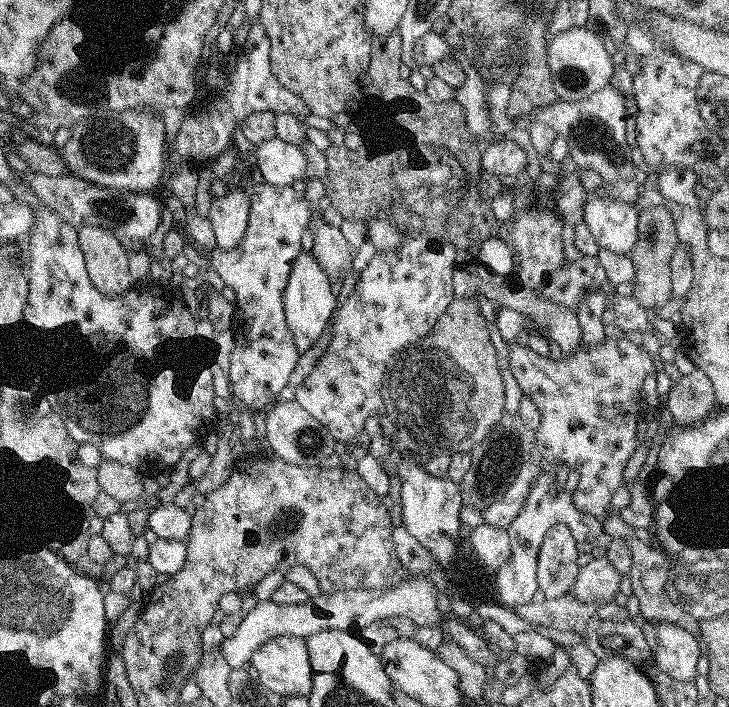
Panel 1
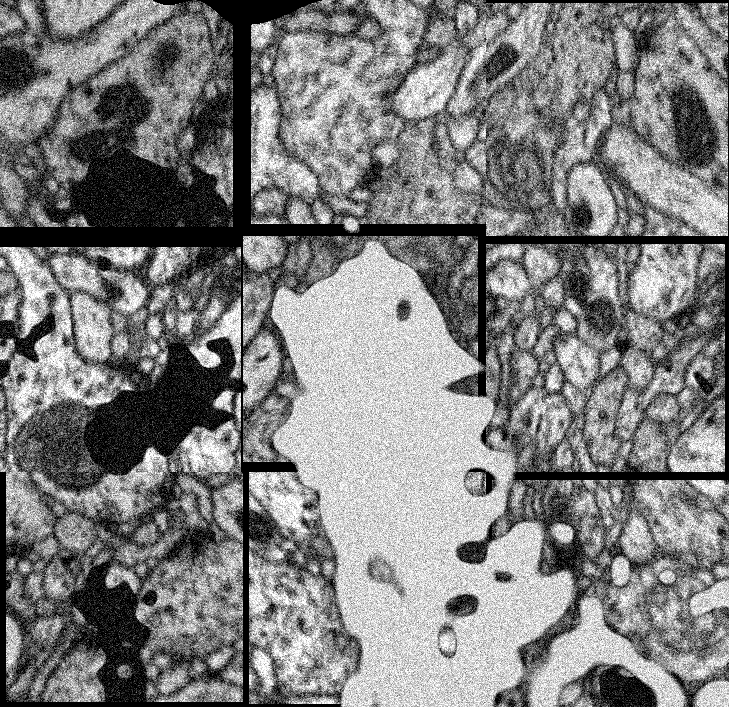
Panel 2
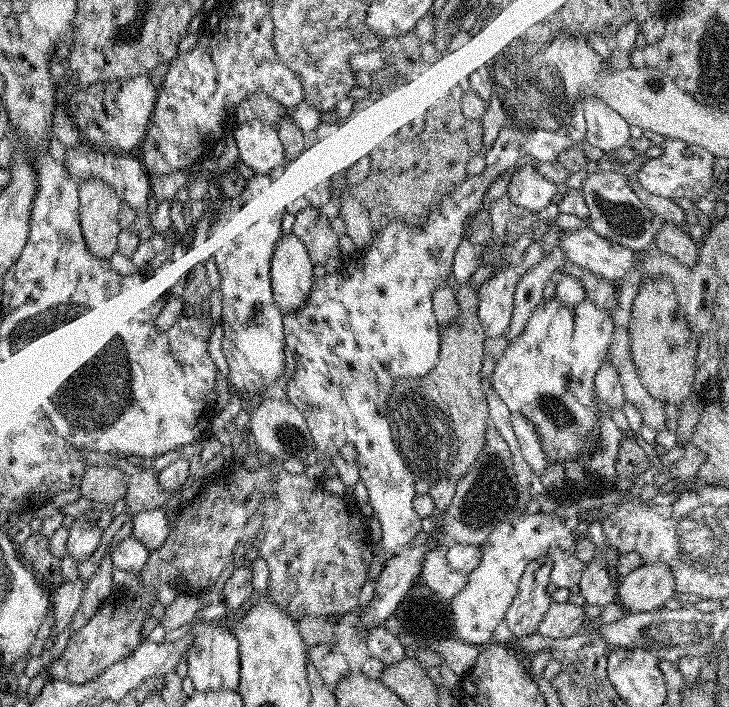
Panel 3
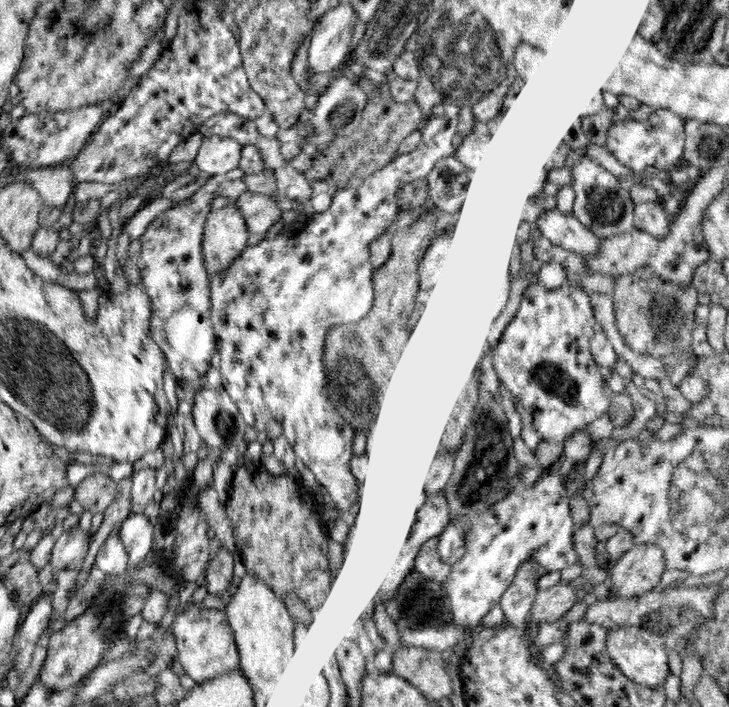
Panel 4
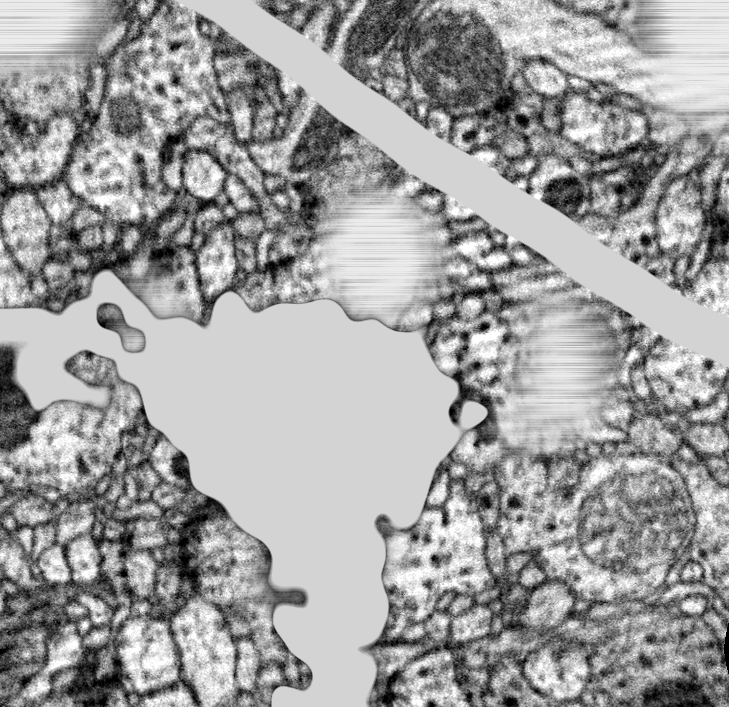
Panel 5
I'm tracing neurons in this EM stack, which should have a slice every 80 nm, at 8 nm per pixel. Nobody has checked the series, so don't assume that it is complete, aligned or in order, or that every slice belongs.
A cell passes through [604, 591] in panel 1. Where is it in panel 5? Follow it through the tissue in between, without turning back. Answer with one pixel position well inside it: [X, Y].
[476, 624]

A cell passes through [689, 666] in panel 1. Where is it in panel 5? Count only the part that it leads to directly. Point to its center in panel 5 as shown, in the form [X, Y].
[560, 670]

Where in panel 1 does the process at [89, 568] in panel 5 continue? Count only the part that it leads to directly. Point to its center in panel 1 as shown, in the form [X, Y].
[167, 523]

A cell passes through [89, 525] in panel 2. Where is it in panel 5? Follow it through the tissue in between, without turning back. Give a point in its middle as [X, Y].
[33, 512]

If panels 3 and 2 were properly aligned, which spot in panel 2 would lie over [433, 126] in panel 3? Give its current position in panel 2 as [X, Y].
[425, 195]

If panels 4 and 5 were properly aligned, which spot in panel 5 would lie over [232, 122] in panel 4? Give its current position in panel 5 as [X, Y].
[210, 137]

